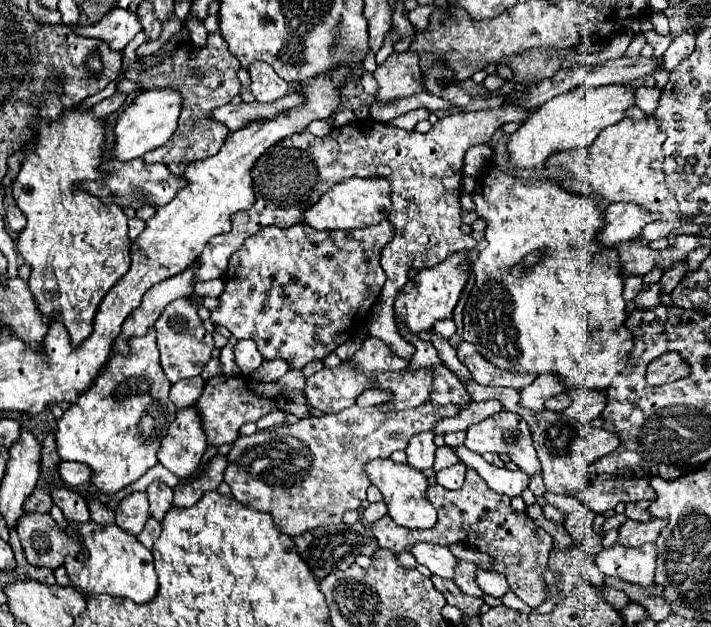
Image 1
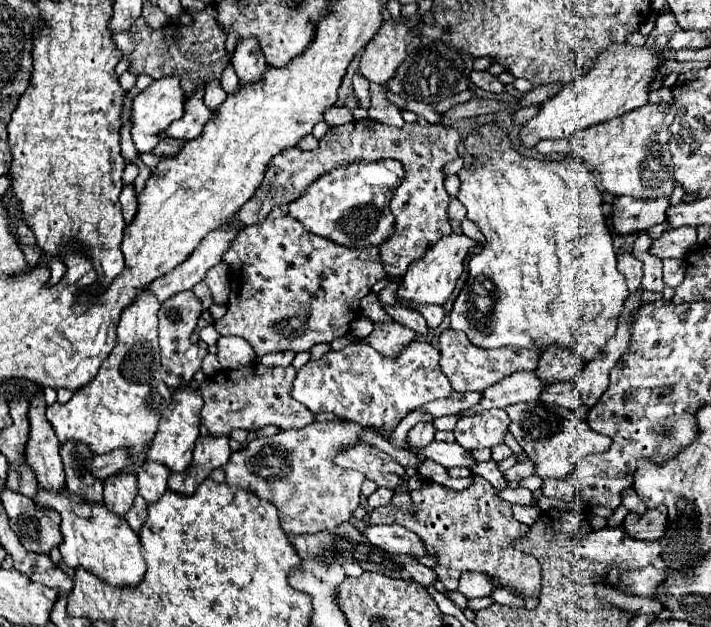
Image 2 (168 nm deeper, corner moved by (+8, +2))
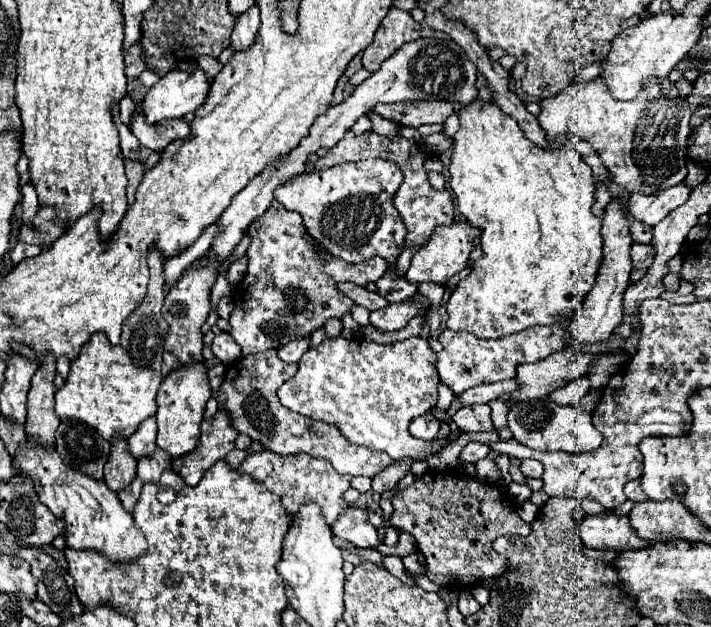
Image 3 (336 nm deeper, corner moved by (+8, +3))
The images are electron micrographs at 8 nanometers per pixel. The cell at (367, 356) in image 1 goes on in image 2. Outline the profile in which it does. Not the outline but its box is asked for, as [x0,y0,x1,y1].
[363,323,415,357]

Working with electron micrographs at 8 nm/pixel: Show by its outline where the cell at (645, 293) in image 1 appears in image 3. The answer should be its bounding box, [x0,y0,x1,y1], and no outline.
[631,220,653,244]

